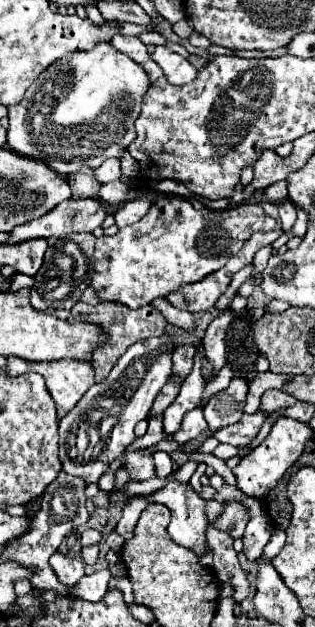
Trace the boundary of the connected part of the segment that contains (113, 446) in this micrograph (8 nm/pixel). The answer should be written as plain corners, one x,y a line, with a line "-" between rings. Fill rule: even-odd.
167,333
161,337
153,337
153,339
145,339
135,343
121,359
119,363
113,367
113,371
107,375
105,381
95,383
85,397
59,421
59,457
61,457
61,465
63,471
75,477
81,477
83,481
87,481
87,485
97,483
99,477
109,469
109,465
135,441
135,425
141,419
147,419
147,413
157,397
157,393
161,391
161,387
167,383
167,377
171,373
171,353
175,349
175,345
179,345
175,339
171,339

